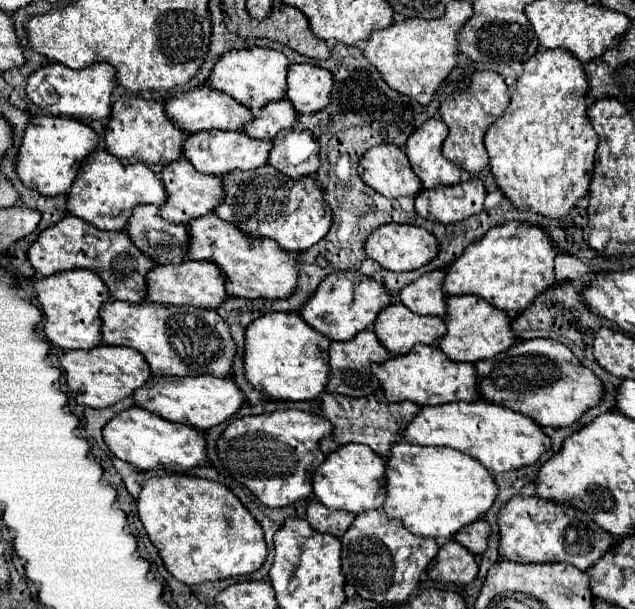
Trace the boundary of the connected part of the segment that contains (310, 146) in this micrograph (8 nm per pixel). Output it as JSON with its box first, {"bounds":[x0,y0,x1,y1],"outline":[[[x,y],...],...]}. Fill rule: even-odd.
{"bounds":[268,128,320,180],"outline":[[[290,128],[278,132],[274,138],[274,148],[270,152],[268,164],[280,170],[294,180],[302,176],[314,176],[320,168],[318,158],[318,142],[310,130],[304,128]]]}

